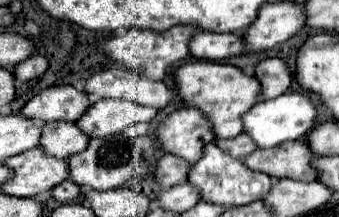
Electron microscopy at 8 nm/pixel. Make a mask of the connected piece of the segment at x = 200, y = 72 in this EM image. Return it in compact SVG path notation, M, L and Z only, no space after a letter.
M188 61L172 71L178 97L186 107L196 107L212 123L212 131L220 139L232 139L242 133L240 115L260 101L260 83L256 77L244 75L238 67L210 61Z

